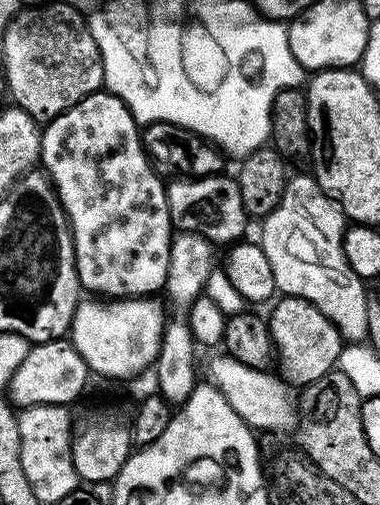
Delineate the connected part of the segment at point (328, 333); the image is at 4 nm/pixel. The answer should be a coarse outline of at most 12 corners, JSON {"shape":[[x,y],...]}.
{"shape":[[303,298],[268,314],[281,377],[302,388],[339,365],[341,332]]}

